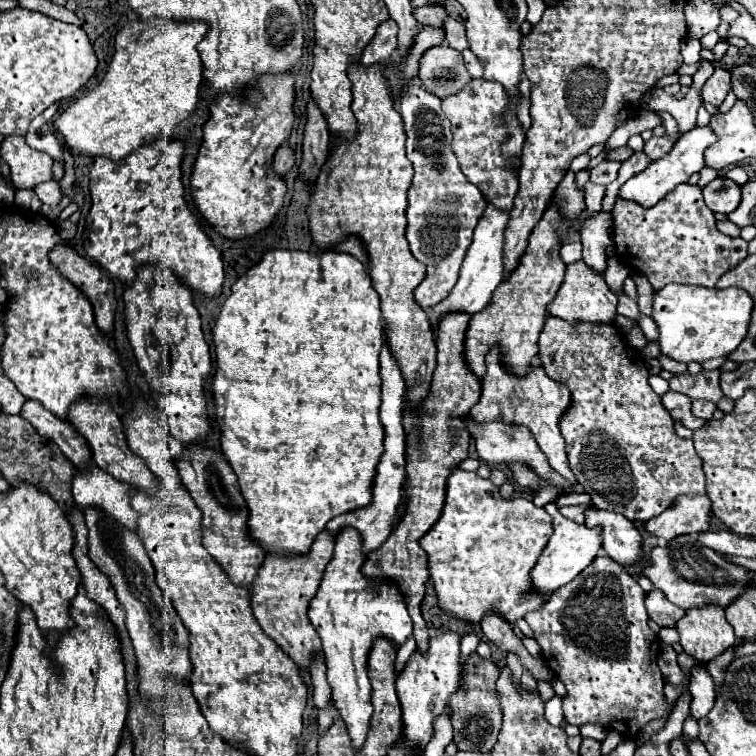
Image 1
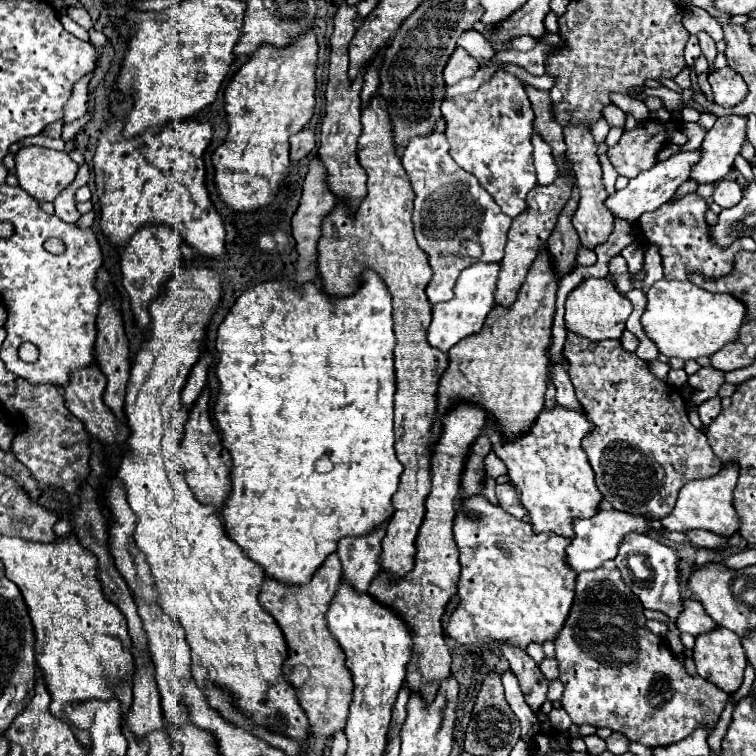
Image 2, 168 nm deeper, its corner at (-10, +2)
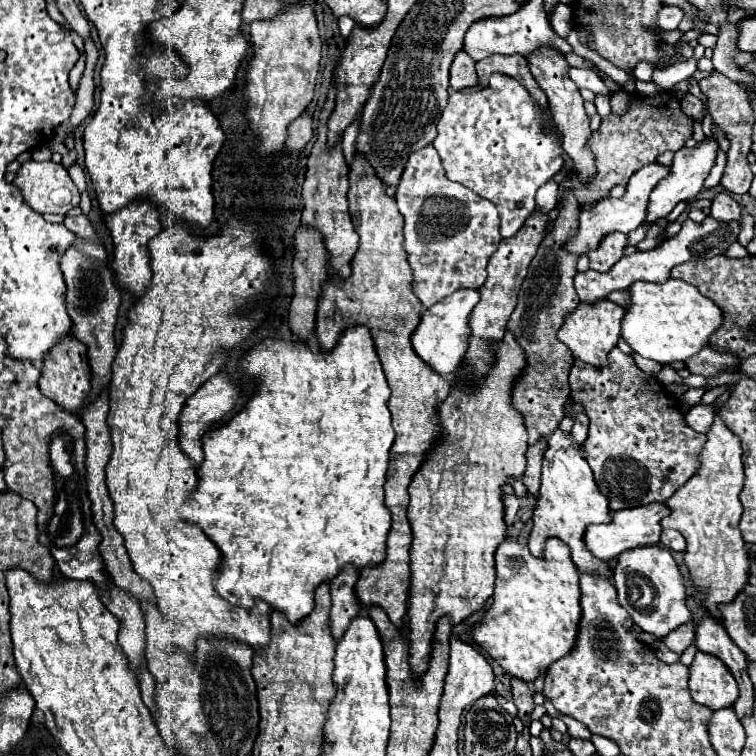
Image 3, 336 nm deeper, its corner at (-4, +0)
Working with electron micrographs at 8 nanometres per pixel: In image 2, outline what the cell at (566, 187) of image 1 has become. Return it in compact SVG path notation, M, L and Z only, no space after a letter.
M582 124L564 126L564 140L566 140L566 146L568 146L566 156L572 162L576 184L580 188L580 204L578 204L578 210L576 210L572 222L574 222L574 228L578 230L578 234L580 234L582 246L588 248L588 250L596 250L596 246L604 244L614 230L612 214L608 212L608 208L604 208L604 198L608 194L606 194L604 184L602 184L602 168L600 168L600 160L598 160L598 154L596 154L596 144L594 144L594 138L592 138L590 130L584 128Z

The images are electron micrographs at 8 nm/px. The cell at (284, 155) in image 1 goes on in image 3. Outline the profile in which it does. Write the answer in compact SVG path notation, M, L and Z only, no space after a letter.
M302 114L288 126L288 138L286 148L288 150L304 150L304 146L312 138L312 118L308 114Z

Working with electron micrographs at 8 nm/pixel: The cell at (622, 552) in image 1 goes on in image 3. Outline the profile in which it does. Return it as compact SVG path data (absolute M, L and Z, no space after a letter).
M654 544L654 546L624 550L616 558L612 580L618 590L618 602L630 612L632 620L644 632L650 632L660 640L670 630L678 628L690 618L690 610L686 608L686 602L684 602L686 598L684 576L668 548Z

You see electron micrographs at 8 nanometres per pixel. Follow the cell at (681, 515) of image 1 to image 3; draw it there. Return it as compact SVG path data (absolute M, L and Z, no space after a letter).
M716 418L706 436L708 442L700 456L702 466L666 502L670 506L670 514L662 518L662 528L674 528L686 538L686 566L696 588L706 592L702 606L720 620L718 604L730 602L730 598L734 598L748 580L748 550L738 528L742 516L738 494L744 484L744 468L740 440L724 426L724 422Z

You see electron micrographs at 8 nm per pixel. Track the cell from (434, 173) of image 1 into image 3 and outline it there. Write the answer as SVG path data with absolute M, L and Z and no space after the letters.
M432 144L410 154L394 196L404 216L404 248L414 272L414 294L422 306L430 308L458 288L480 288L488 260L502 240L496 206L448 180Z

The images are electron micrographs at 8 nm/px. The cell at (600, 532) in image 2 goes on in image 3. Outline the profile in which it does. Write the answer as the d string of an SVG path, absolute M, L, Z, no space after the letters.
M652 502L648 506L638 506L638 508L628 508L628 510L618 510L612 514L612 522L608 524L592 524L586 528L584 534L584 546L602 560L614 560L620 552L628 548L638 548L638 546L652 546L660 542L660 520L668 516L670 510L666 504Z

